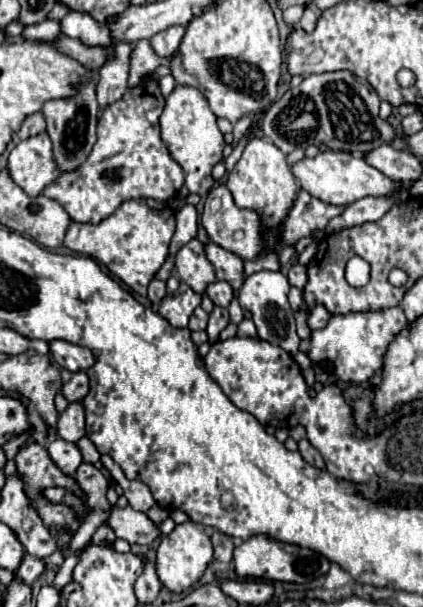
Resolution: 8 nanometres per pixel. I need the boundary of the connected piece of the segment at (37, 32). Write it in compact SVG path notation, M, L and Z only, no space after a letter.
M44 20L40 24L26 26L22 36L26 40L56 40L58 32L60 32L60 24L56 20Z

